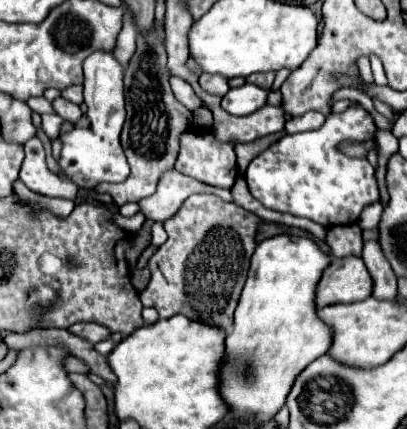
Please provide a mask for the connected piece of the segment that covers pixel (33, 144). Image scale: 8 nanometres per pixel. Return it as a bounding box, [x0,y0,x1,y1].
[20,136,78,200]

